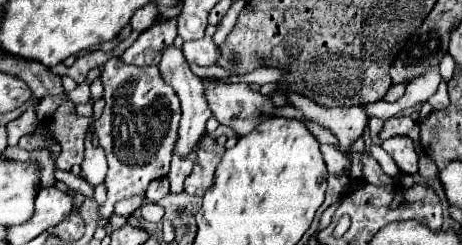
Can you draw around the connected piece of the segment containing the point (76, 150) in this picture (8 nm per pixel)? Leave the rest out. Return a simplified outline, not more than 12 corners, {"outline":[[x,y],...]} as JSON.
{"outline":[[105,99],[93,101],[93,117],[65,101],[45,123],[59,141],[59,169],[83,163],[87,127],[101,117]]}

